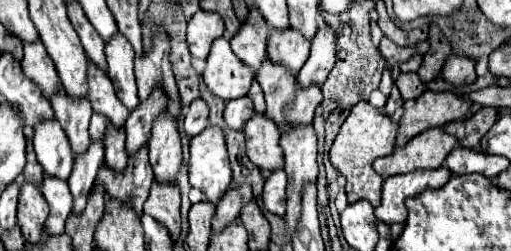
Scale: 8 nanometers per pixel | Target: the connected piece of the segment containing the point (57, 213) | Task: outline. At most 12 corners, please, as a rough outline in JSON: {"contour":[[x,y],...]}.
{"contour":[[45,175],[41,193],[49,203],[45,235],[61,235],[71,213],[63,179]]}

